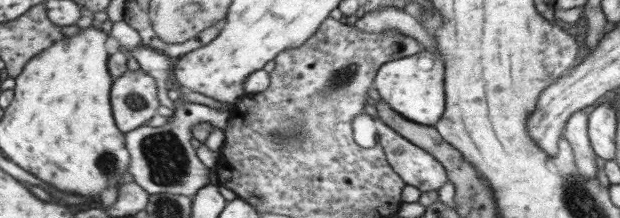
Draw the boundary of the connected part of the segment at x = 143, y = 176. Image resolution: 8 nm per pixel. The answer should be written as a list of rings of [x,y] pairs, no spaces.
[[[184,103],[184,105],[180,105],[174,112],[174,120],[167,122],[161,127],[148,127],[144,125],[136,130],[132,130],[132,132],[127,132],[127,147],[132,155],[129,172],[133,176],[133,180],[151,195],[170,193],[191,197],[199,188],[208,184],[209,168],[200,162],[196,157],[195,148],[190,145],[190,127],[199,122],[209,122],[213,127],[217,127],[225,132],[228,122],[228,112],[222,113],[220,110],[197,103]]]

